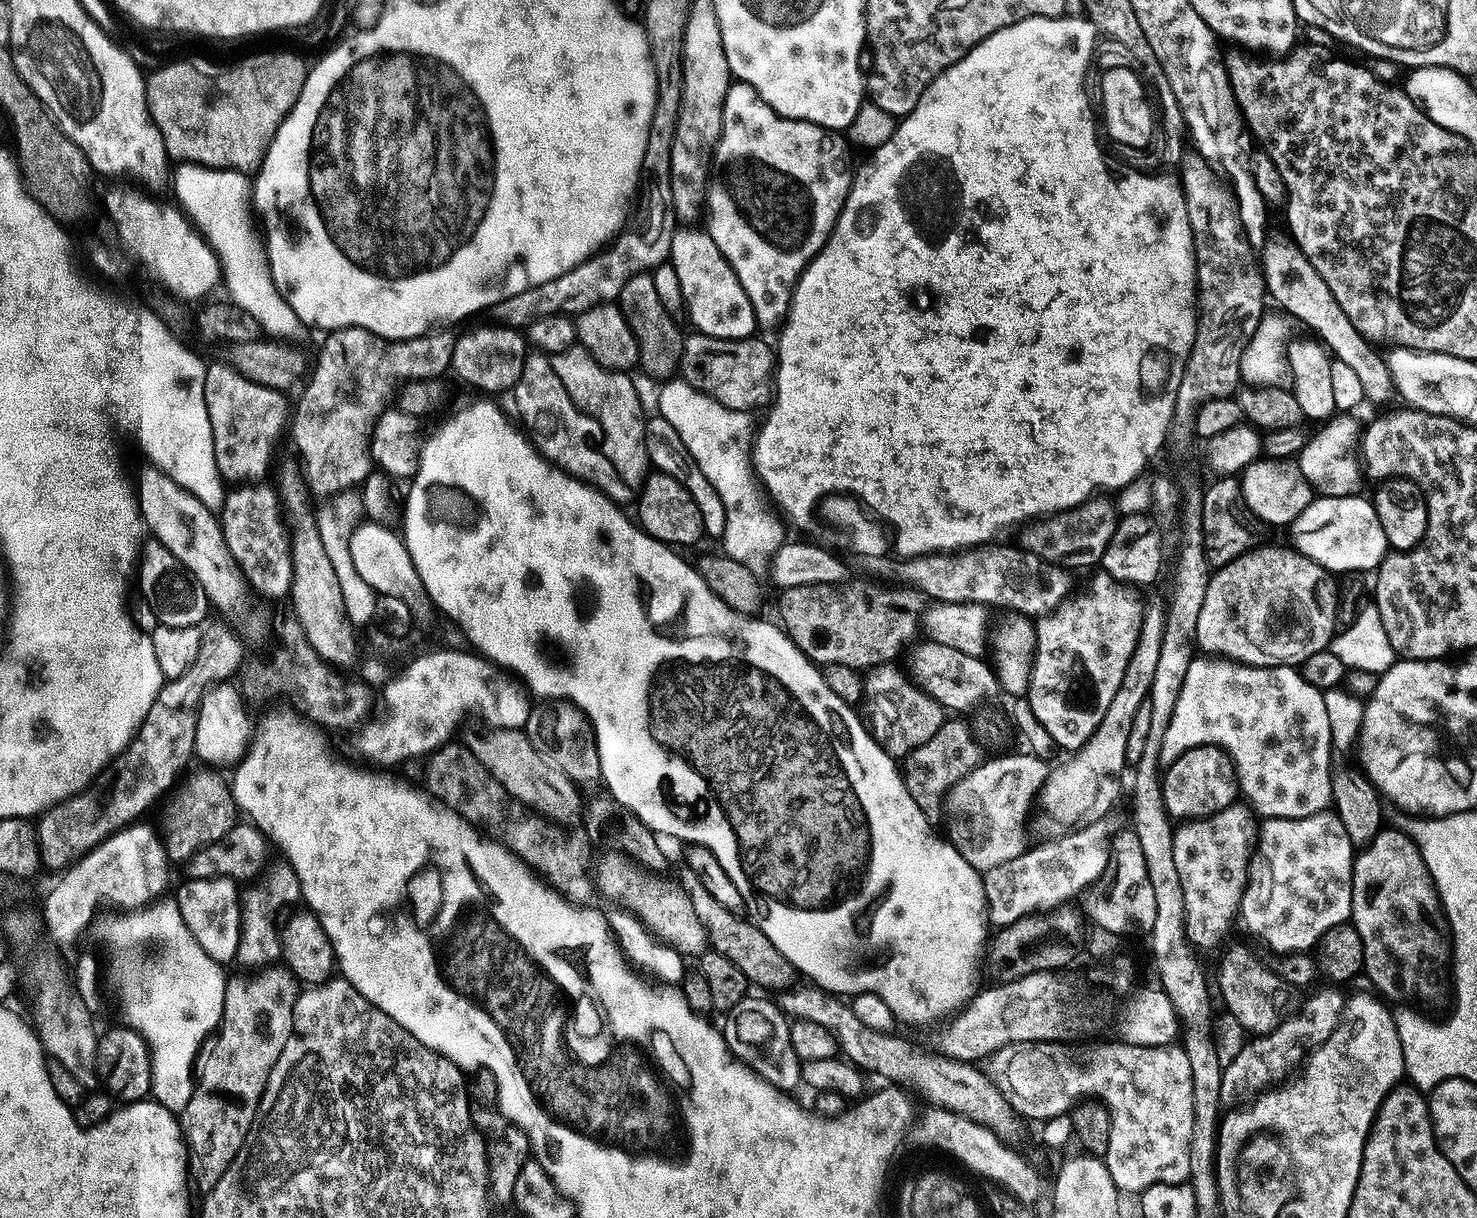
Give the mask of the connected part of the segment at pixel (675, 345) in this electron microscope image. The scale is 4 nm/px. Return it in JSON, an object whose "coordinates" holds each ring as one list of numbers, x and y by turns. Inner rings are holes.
{"coordinates":[[641,274,630,278,626,286,622,286,618,307,620,313,626,318,630,330,638,344,639,371,646,375,653,376,659,382,667,381,677,375,682,364,682,335,676,329,664,306,664,300,660,297,660,288,652,281,653,277,648,274]]}

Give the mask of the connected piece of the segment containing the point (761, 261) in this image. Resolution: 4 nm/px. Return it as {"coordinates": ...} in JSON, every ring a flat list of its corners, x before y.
{"coordinates":[[743,82,729,83,726,102,724,103,724,135,716,144,714,153,714,168,720,171,720,176,713,175,708,186,708,199,706,201,706,231,712,237,713,242,722,250,726,262,738,274,738,282,742,282,742,290,750,298,750,306,754,306,756,323,761,329,781,327,782,321,788,315,788,309,792,302,792,289,795,288,800,275,807,268,808,264,814,257,823,250,824,245,828,242,828,237,832,235,832,227,836,224,836,219,840,216,840,211,844,209,844,199,848,196,848,190,852,187,854,179,853,173,848,172,848,148,850,144,847,139,844,140,839,131,829,130,820,127,818,124,811,124,805,120,791,118,787,120,787,115,781,114,774,109,749,86]]}

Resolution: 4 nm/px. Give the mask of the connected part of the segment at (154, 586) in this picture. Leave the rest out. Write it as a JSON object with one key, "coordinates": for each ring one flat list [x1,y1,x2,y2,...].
{"coordinates":[[155,538,149,539,142,549,142,559,138,564,139,576,139,595,148,603,150,610,154,610,157,625,165,628,195,628,203,625,203,620,210,613,206,590,202,590,200,583,184,564]]}

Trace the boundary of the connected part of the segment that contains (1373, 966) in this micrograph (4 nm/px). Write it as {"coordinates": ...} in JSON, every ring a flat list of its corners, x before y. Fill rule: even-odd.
{"coordinates":[[1385,827,1377,834,1375,839,1370,842,1366,851,1368,852,1364,853,1361,857,1359,855,1352,865,1352,914,1350,917,1351,924,1355,926,1358,930,1358,934,1362,938,1362,946,1364,947,1363,975,1365,977,1368,975,1369,982,1377,988,1375,991,1389,1001,1421,1000,1424,1004,1436,1004,1444,996,1444,979,1446,979,1447,976,1449,979,1450,976,1450,929,1448,927,1448,918,1444,914,1444,906,1440,902,1440,895,1436,889,1436,884,1432,881,1430,870,1422,858,1420,849,1416,847,1411,836,1404,830,1395,832,1394,829]]}

